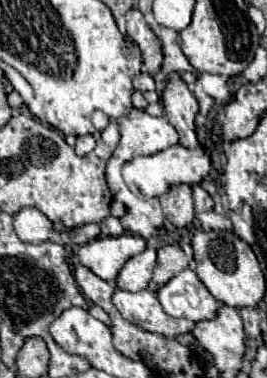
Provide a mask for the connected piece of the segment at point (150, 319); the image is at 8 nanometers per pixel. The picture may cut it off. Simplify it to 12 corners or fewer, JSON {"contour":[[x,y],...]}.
{"contour":[[117,287],[113,305],[133,325],[163,337],[193,331],[167,315],[155,293]]}

